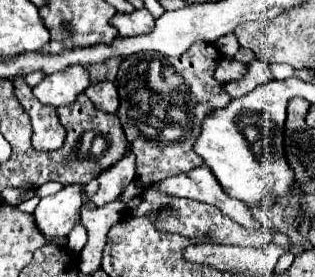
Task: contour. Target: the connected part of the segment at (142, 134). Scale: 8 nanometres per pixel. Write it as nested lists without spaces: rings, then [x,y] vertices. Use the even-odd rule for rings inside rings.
[[[196,42],[178,58],[164,58],[160,54],[144,52],[144,54],[134,54],[134,56],[122,60],[120,72],[118,72],[120,88],[126,88],[128,76],[136,68],[136,62],[140,64],[144,58],[158,58],[162,64],[168,64],[172,68],[170,102],[164,100],[160,94],[158,94],[158,102],[140,102],[140,96],[142,96],[140,90],[136,90],[136,88],[118,90],[118,94],[120,94],[118,118],[122,122],[130,148],[136,156],[136,176],[142,186],[148,186],[162,178],[176,176],[176,174],[202,166],[202,158],[198,154],[194,154],[194,150],[192,150],[192,146],[200,134],[202,118],[208,116],[210,112],[214,112],[216,108],[224,108],[230,102],[230,96],[222,90],[222,84],[216,82],[212,76],[220,62],[220,54],[218,54],[216,46],[210,42]]]

